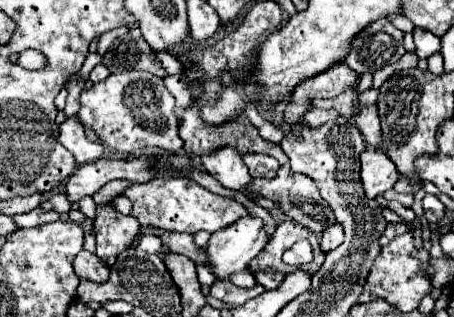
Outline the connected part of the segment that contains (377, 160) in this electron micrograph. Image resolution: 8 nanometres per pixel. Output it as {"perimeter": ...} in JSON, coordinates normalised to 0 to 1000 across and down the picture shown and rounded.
{"perimeter":[[[811,467],[793,486],[793,568],[802,587],[802,612],[811,625],[828,625],[837,612],[846,612],[850,599],[868,593],[872,568],[877,568],[877,543],[872,524],[863,517],[863,505],[855,505],[855,492],[846,492],[846,479]]]}

